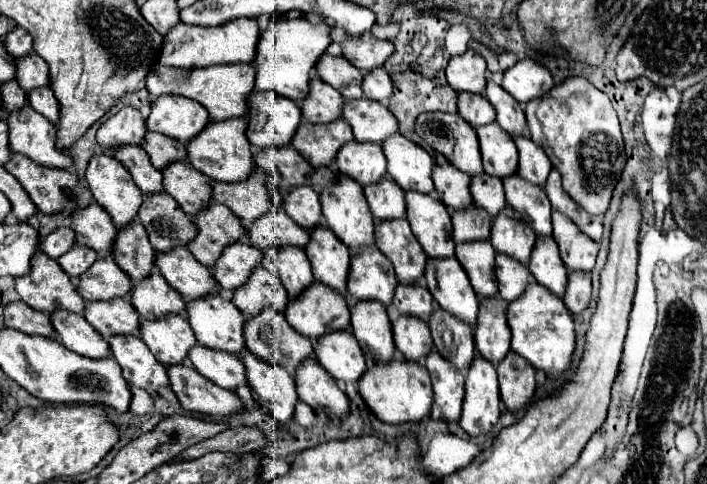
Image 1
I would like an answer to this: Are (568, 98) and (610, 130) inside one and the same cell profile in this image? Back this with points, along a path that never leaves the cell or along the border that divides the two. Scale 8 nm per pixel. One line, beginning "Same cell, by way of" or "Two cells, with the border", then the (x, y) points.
Same cell, by way of (591, 119)

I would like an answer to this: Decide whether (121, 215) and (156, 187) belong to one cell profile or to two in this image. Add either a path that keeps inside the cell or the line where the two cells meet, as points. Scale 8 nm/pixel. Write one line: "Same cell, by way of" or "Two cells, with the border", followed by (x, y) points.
Two cells, with the border (112, 155), (114, 158), (120, 159), (120, 162), (124, 164), (132, 175), (136, 186), (145, 196)

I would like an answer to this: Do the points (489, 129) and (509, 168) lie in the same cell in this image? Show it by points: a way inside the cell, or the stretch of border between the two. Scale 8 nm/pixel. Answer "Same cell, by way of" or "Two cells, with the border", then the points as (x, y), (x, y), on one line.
Same cell, by way of (499, 159), (508, 169)

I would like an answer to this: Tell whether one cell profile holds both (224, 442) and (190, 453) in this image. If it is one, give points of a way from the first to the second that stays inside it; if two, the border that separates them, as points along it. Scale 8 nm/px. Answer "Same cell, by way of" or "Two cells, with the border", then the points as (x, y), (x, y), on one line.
Same cell, by way of (207, 444)

